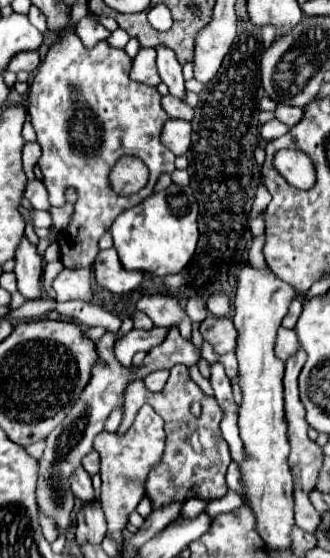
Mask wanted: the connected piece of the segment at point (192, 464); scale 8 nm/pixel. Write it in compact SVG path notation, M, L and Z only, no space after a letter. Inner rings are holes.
M176 364L176 368L170 370L170 378L162 392L154 394L147 390L143 380L134 380L128 384L124 392L124 418L132 418L132 406L136 410L142 404L150 404L166 422L166 450L162 460L152 468L146 480L146 492L154 502L154 508L160 508L168 502L182 500L184 496L200 496L200 498L220 498L226 494L226 468L232 462L230 450L226 440L220 432L220 420L222 410L218 408L214 398L208 398L202 394L198 384L188 376L188 368L182 364ZM192 402L202 404L202 414L194 416L190 410ZM196 434L202 452L196 452L192 446L192 436Z

